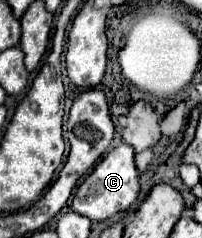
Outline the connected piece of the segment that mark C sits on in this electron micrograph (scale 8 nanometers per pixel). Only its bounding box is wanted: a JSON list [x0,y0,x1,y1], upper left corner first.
[71,144,139,220]

